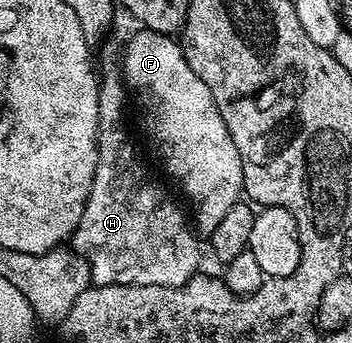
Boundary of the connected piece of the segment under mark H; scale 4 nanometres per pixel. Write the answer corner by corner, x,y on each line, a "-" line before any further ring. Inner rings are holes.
112,71
99,76
98,89
98,165
94,169
94,181
75,231
70,236
71,250
88,262
88,274
97,287
106,285
162,285
181,287
186,280
201,270
200,243
193,224
184,211
172,200
172,195
148,172
140,160
128,123
124,120
124,91
121,80

